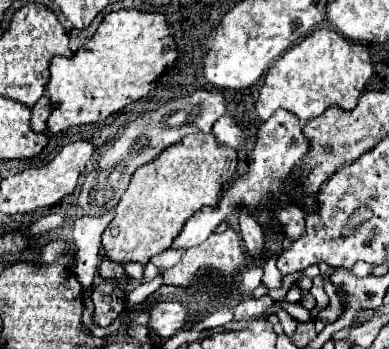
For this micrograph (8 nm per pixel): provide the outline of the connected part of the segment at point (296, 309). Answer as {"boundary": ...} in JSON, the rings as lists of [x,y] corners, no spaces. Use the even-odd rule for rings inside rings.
{"boundary":[[[284,299],[282,301],[283,308],[287,311],[293,318],[299,322],[312,321],[310,316],[310,311],[305,309],[303,306],[297,303],[287,303]]]}

